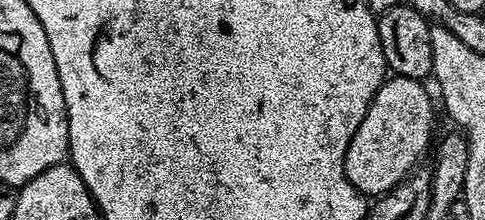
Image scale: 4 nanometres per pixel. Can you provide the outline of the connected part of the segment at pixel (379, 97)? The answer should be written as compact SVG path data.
M389 77L378 88L358 132L354 132L353 143L388 142L385 146L364 146L360 150L360 162L365 170L359 174L352 164L344 171L354 188L365 196L387 194L417 169L420 153L428 146L428 133L432 130L432 98L423 81L415 78Z

